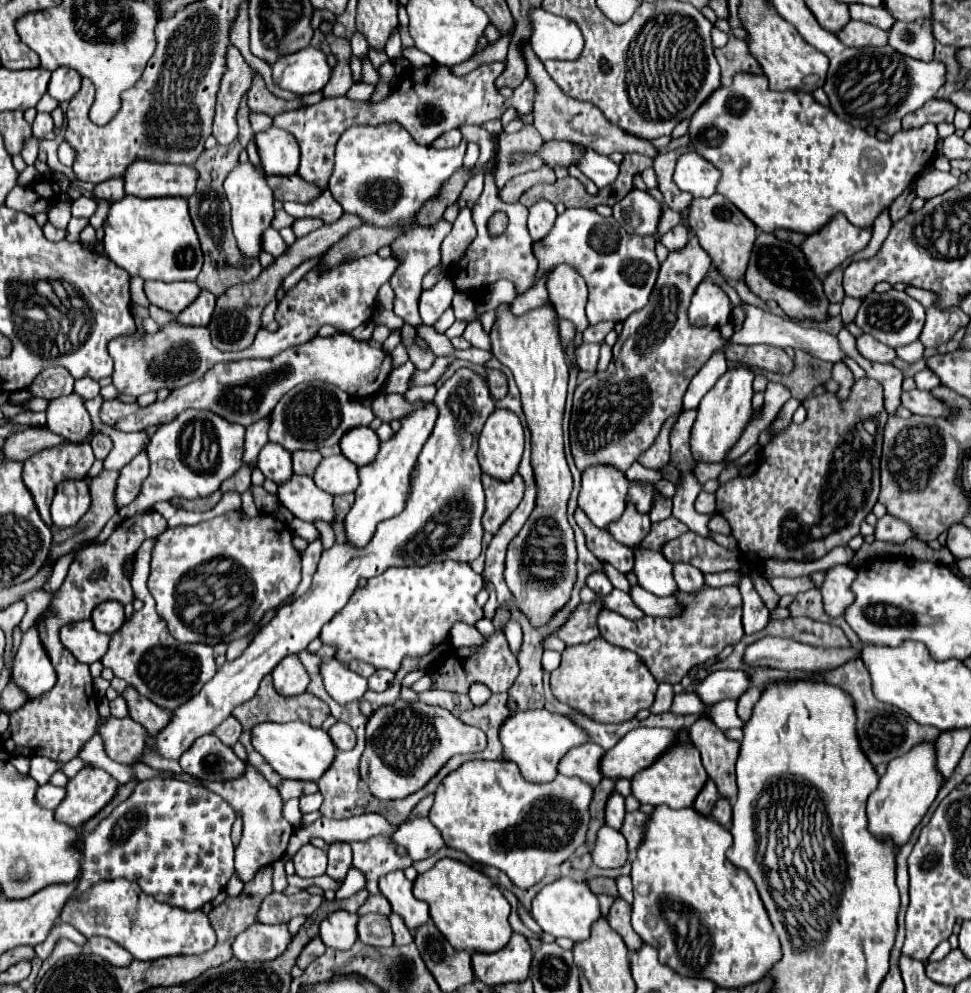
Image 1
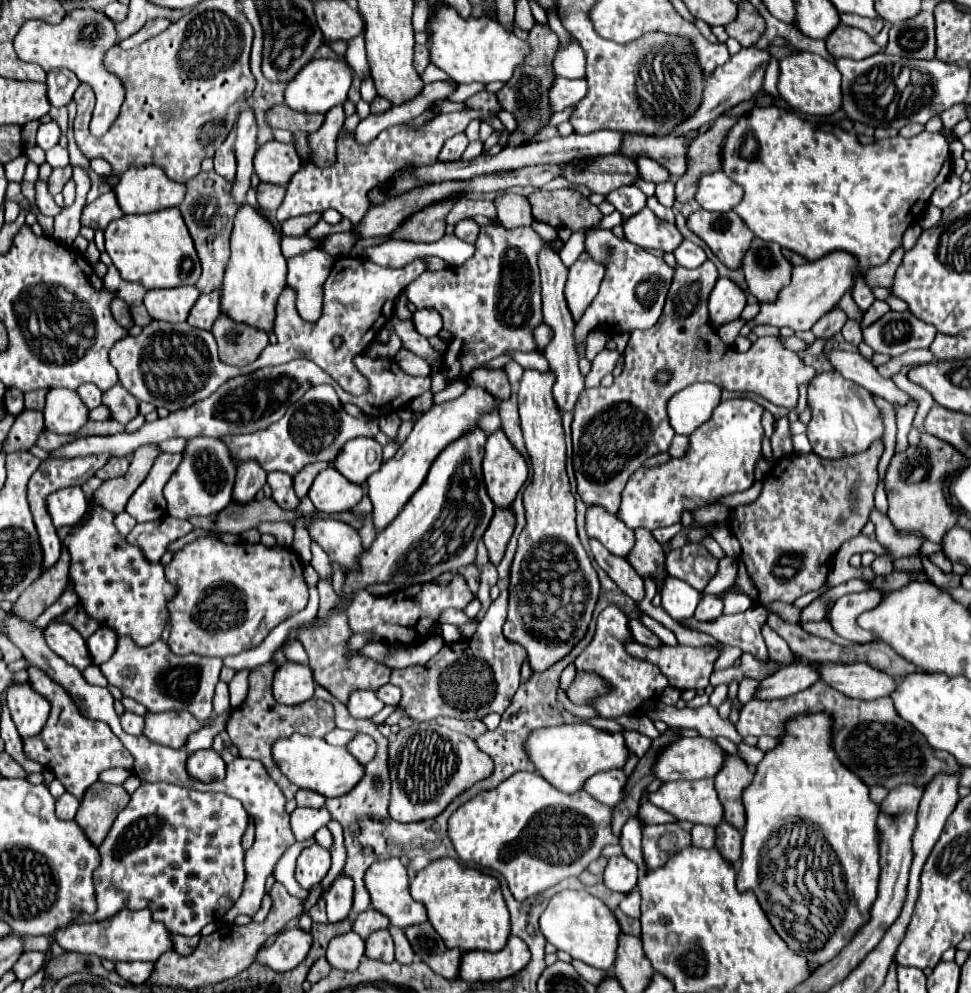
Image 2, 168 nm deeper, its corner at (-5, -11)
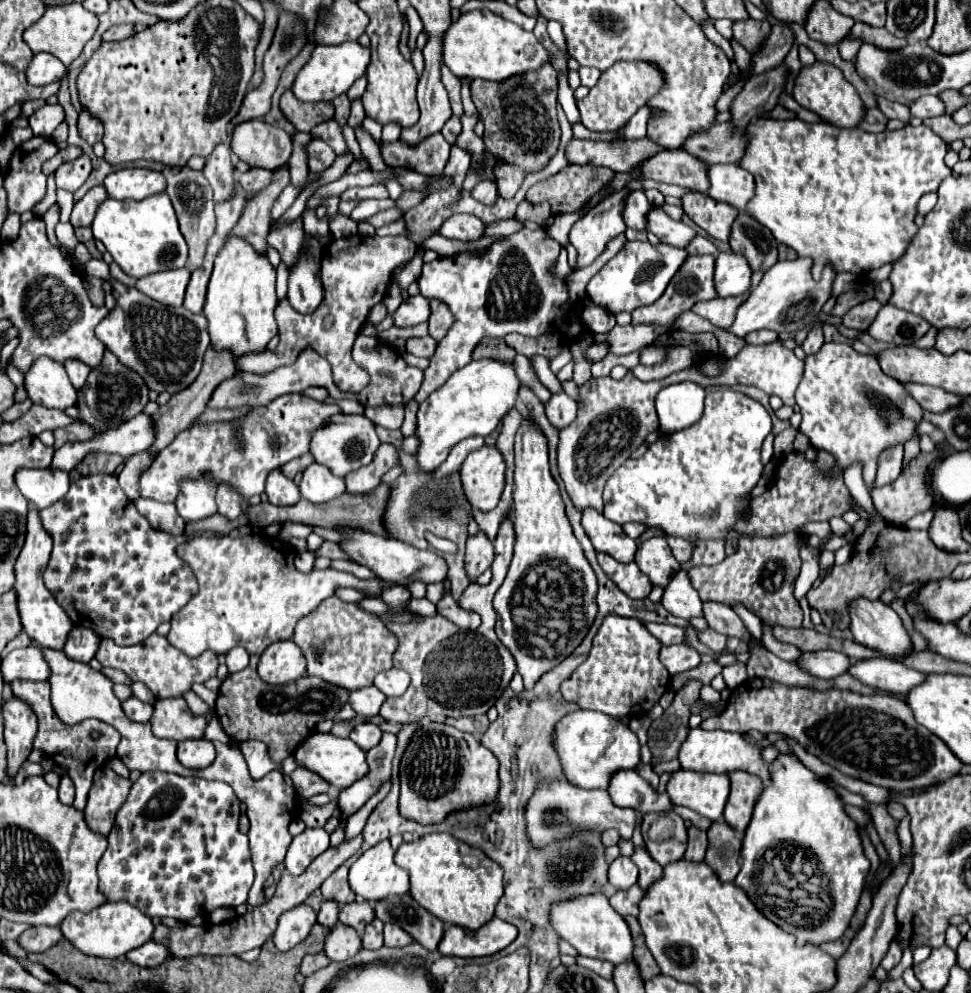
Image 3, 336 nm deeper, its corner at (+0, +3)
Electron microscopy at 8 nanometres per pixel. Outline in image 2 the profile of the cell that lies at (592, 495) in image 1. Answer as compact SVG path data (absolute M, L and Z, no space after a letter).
M599 507L587 509L587 533L591 539L597 539L611 555L627 557L635 545L635 533L629 531L617 515L609 515Z

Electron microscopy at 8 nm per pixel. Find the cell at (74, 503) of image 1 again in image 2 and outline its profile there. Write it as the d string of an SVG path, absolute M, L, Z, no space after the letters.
M67 487L53 491L45 499L45 507L51 515L51 521L55 527L69 527L85 515L85 503L87 497L83 495L81 487Z

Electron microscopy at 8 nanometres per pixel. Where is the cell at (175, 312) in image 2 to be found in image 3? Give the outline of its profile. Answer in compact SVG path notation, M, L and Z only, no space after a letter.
M186 267L160 271L138 279L136 289L154 301L160 301L170 307L180 307L184 301L184 289L188 285L188 277L190 277L190 271Z

